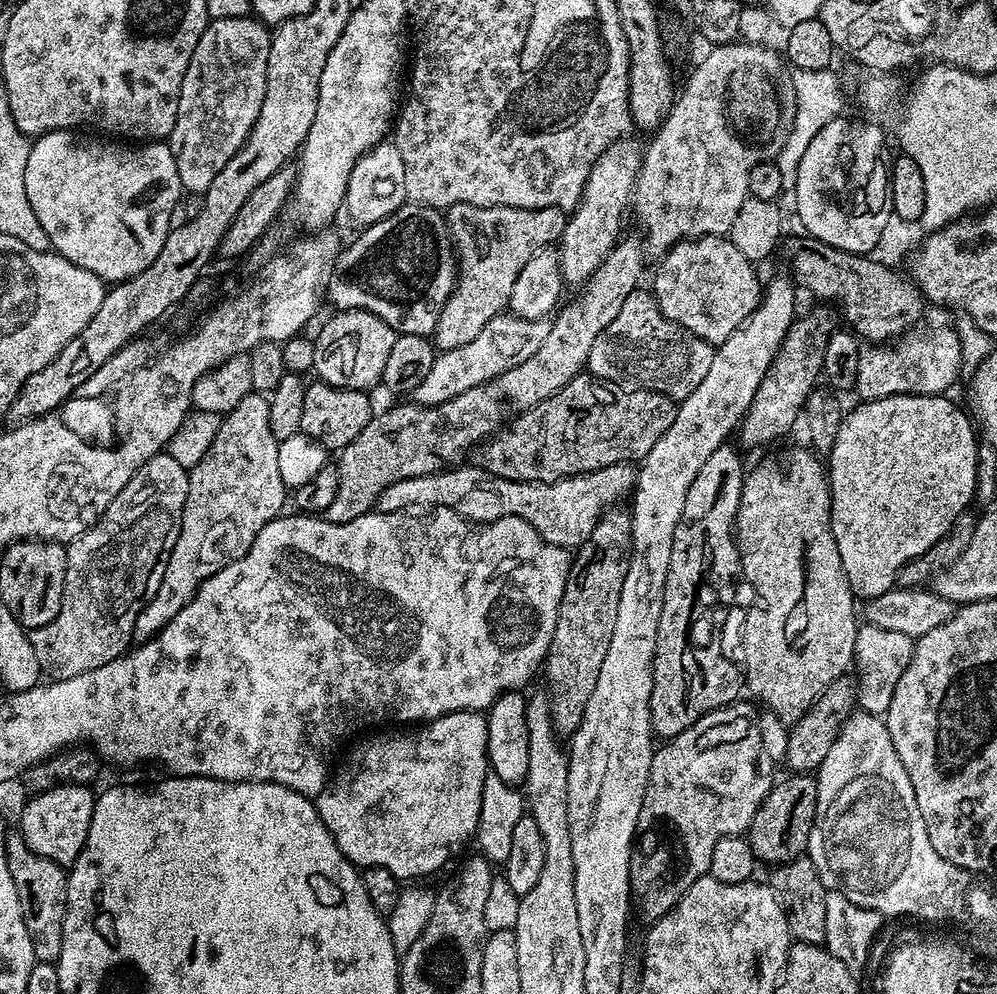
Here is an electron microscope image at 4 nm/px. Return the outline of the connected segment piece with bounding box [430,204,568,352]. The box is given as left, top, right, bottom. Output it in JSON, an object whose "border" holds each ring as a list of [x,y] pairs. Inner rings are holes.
{"border":[[[452,204],[446,210],[448,234],[456,253],[456,285],[438,314],[438,326],[431,334],[440,352],[466,346],[486,327],[490,318],[509,307],[508,300],[518,274],[536,252],[559,241],[568,225],[568,216],[560,208],[483,208],[473,204]]]}

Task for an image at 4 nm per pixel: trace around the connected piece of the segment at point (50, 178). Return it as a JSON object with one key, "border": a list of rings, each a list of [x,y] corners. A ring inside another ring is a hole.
{"border":[[[59,128],[56,132],[47,132],[31,141],[32,149],[30,150],[30,158],[26,158],[26,174],[24,175],[26,198],[30,198],[30,206],[34,210],[34,218],[38,218],[38,226],[42,226],[42,230],[46,230],[49,245],[59,255],[66,257],[70,262],[74,262],[74,266],[82,266],[82,270],[90,270],[90,274],[94,274],[102,281],[128,280],[132,276],[142,274],[142,270],[146,270],[146,266],[150,266],[150,262],[154,262],[154,258],[158,258],[168,233],[173,227],[172,211],[174,213],[177,211],[182,200],[176,159],[172,149],[164,142],[140,142],[133,146],[128,142],[113,142],[108,138],[100,138],[104,140],[79,140],[76,135],[75,131]]]}

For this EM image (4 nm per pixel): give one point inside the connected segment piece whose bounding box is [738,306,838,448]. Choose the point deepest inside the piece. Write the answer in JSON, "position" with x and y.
{"position":[778,404]}

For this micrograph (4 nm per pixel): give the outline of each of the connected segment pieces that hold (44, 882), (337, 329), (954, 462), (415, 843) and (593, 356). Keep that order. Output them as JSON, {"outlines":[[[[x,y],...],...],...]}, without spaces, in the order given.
{"outlines":[[[[19,834],[9,835],[6,842],[6,862],[10,862],[10,878],[14,878],[14,890],[18,890],[22,922],[26,922],[26,934],[30,934],[30,946],[34,946],[36,959],[42,964],[55,964],[62,954],[62,926],[68,902],[68,872],[50,858],[36,856]]],[[[337,311],[320,328],[320,333],[314,336],[314,366],[315,373],[323,383],[335,388],[350,390],[372,390],[384,379],[386,358],[390,358],[390,349],[394,346],[398,333],[382,318],[369,312]]],[[[947,395],[939,396],[891,396],[877,400],[865,400],[857,403],[857,408],[845,415],[838,426],[838,438],[834,438],[834,450],[827,453],[826,471],[828,487],[832,490],[832,533],[838,546],[838,554],[842,558],[842,570],[846,570],[846,578],[850,582],[853,593],[857,597],[871,598],[888,592],[896,584],[896,576],[904,567],[918,559],[946,530],[950,530],[962,513],[969,511],[976,500],[976,467],[980,464],[981,449],[978,444],[978,432],[963,407],[959,408]]],[[[451,712],[437,720],[429,720],[420,726],[404,726],[400,732],[380,732],[377,736],[368,736],[361,744],[356,744],[344,756],[340,769],[335,769],[334,775],[325,784],[324,789],[314,797],[314,803],[326,830],[334,838],[338,850],[351,864],[361,869],[382,866],[390,870],[397,878],[404,876],[424,876],[427,872],[436,872],[464,843],[471,841],[476,835],[478,826],[478,814],[482,810],[482,786],[490,775],[488,767],[488,718],[484,712]]],[[[637,290],[622,302],[618,318],[614,318],[614,322],[602,330],[594,346],[590,346],[586,368],[600,380],[645,392],[660,392],[679,402],[698,390],[698,382],[706,378],[710,362],[714,362],[713,345],[666,319],[651,291]]]]}

